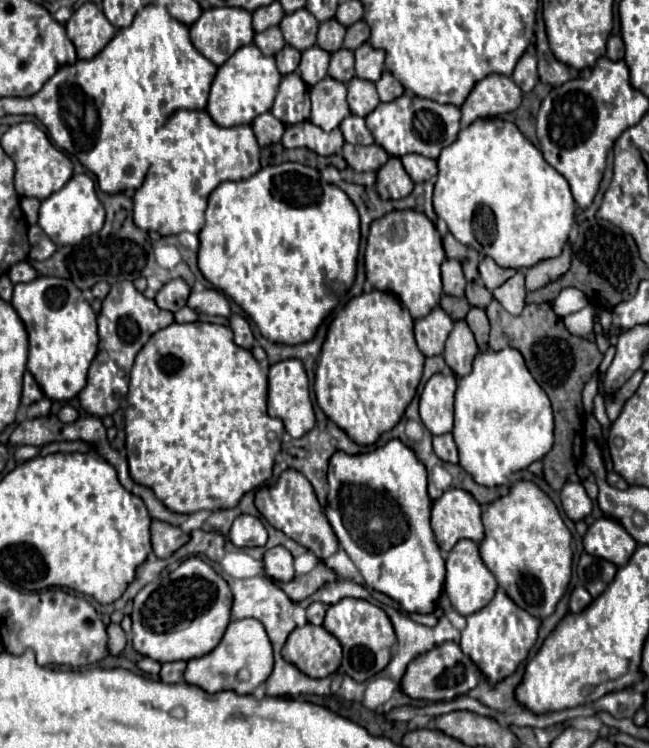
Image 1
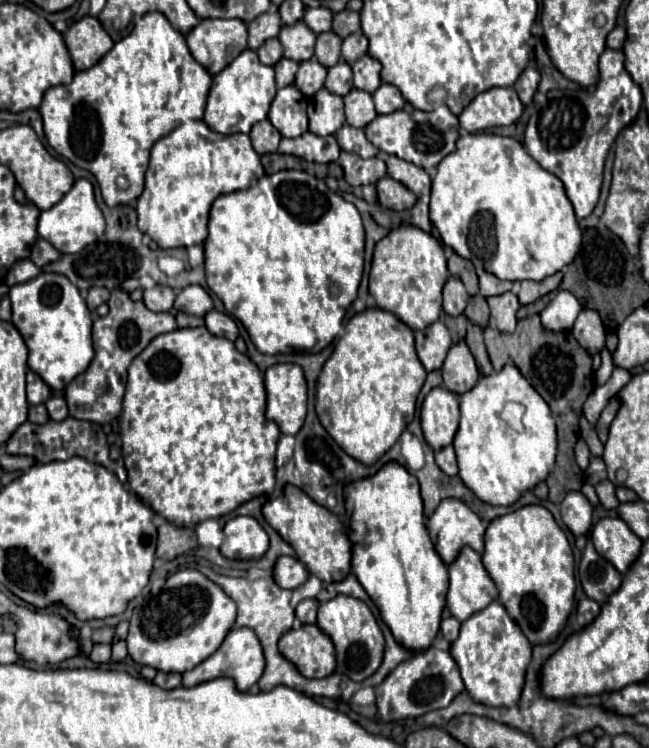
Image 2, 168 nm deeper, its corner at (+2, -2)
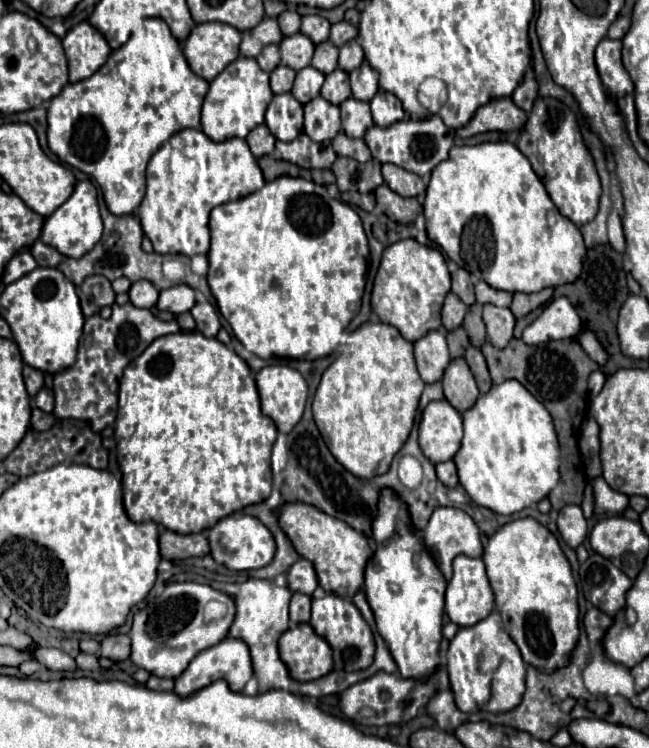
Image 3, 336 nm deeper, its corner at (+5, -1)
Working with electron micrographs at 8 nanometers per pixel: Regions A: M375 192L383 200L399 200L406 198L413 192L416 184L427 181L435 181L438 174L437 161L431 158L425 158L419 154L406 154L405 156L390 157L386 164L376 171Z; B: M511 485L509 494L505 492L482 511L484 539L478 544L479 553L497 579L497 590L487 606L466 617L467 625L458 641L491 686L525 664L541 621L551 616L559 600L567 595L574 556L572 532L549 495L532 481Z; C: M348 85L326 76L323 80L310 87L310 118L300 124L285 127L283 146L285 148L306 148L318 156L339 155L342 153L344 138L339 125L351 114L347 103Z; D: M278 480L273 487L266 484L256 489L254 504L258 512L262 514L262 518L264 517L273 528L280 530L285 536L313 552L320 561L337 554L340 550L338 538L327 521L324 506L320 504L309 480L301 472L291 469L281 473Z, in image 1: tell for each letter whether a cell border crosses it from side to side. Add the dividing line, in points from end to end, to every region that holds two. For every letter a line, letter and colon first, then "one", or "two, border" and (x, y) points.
A: two, border (400, 158), (404, 171), (415, 184)
B: two, border (498, 587), (515, 603), (540, 621)
C: two, border (308, 121), (315, 123), (326, 131), (337, 128)
D: one

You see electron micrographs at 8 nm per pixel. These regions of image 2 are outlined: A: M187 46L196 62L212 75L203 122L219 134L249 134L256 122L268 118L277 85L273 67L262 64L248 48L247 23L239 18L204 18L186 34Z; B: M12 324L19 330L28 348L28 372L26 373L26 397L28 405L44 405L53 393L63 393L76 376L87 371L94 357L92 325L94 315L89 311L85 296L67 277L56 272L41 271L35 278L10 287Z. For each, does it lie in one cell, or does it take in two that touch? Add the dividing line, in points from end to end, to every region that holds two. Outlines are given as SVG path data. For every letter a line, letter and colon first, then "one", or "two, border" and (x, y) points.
A: two, border (247, 48), (229, 63), (212, 75)
B: two, border (28, 369), (33, 370), (54, 392)

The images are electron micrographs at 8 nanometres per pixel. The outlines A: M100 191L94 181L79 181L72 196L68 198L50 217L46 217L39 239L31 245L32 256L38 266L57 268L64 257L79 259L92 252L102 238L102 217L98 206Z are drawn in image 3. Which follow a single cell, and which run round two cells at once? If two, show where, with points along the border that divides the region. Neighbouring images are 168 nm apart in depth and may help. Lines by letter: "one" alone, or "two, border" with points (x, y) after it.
A: two, border (39, 239), (55, 248), (64, 256)

